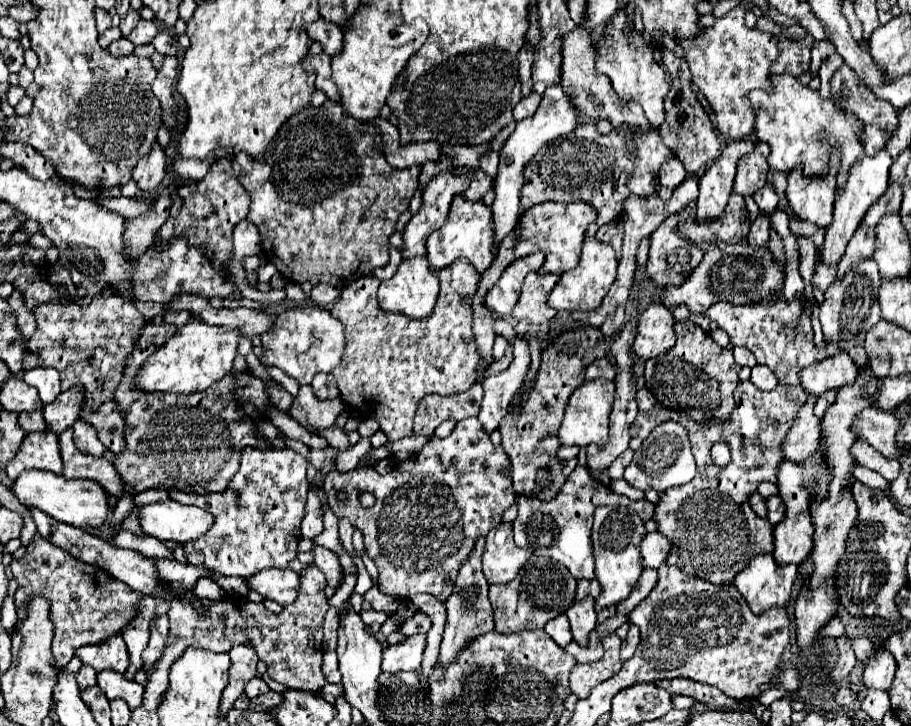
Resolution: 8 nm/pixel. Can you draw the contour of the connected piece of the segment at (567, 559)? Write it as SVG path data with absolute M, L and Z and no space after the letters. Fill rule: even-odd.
M575 477L567 479L567 485L561 487L555 499L551 501L539 501L535 497L525 497L521 495L517 499L519 505L519 515L513 521L513 531L515 531L515 543L519 547L531 549L533 555L543 555L551 557L553 561L559 561L567 565L571 575L575 579L593 579L593 545L591 545L591 525L593 525L593 511L599 505L625 505L631 507L643 517L643 521L649 521L653 517L655 505L649 503L647 499L641 501L629 501L623 495L615 495L607 487L601 489L591 489L587 481L575 481Z

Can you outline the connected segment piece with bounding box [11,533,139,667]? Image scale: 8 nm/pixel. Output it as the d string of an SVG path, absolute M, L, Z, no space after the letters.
M39 533L27 545L27 553L11 563L11 571L19 583L15 593L15 607L19 615L19 623L25 617L25 601L33 593L43 593L51 601L51 621L55 623L55 639L53 639L53 657L55 667L67 665L75 651L83 645L101 643L107 637L121 633L121 629L135 617L139 593L131 587L123 585L119 579L113 579L97 565L87 565L75 561L63 549L51 545Z

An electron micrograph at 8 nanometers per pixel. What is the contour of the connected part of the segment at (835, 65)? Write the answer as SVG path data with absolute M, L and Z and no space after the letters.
M833 53L833 55L829 55L829 57L823 61L823 65L821 65L821 69L819 69L819 79L821 79L819 95L823 95L823 97L831 97L829 81L831 81L831 77L833 77L833 73L835 73L841 65L843 65L843 59L839 57L839 53Z

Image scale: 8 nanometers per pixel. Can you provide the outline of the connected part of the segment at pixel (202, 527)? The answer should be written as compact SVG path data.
M173 499L139 507L137 519L147 535L159 541L171 539L177 543L195 541L213 525L213 517L207 511Z

